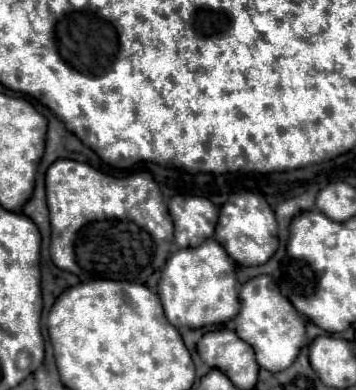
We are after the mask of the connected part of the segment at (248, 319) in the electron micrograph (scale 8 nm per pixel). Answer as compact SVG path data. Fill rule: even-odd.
M259 275L241 287L239 301L241 311L235 317L235 331L255 349L257 363L271 373L291 367L305 345L305 319L289 303L289 299L281 295L279 285L269 275Z

